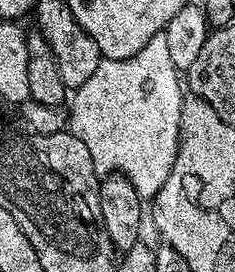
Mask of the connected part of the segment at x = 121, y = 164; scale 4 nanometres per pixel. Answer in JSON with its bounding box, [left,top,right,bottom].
[66,33,185,200]

